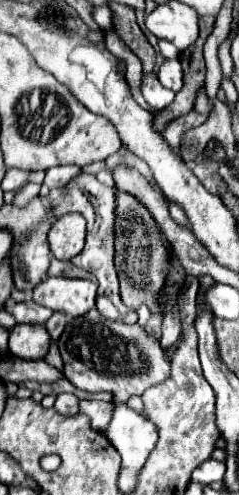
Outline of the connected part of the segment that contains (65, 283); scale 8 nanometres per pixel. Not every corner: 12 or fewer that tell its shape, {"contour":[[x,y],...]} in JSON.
{"contour":[[47,277],[33,289],[39,305],[79,317],[93,309],[97,283]]}

